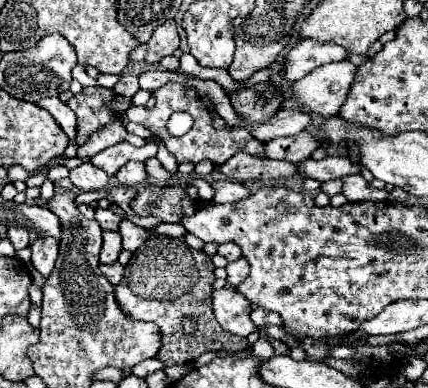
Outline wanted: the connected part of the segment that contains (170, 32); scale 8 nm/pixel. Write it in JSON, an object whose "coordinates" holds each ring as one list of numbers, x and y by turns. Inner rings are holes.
{"coordinates":[[167,22,165,26,157,26,151,40,147,42,147,64,157,64,163,56,173,54,179,48,179,34,175,28,175,22]]}

